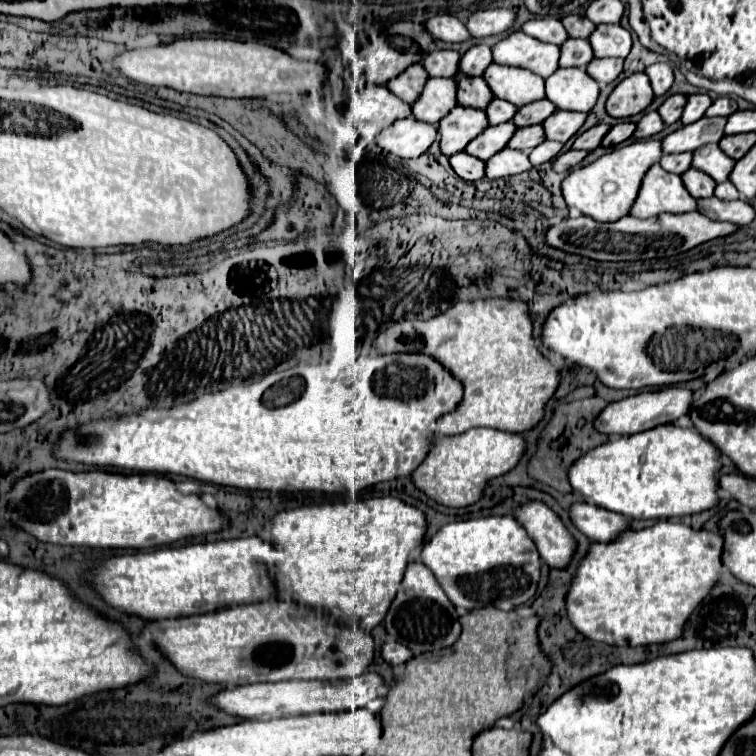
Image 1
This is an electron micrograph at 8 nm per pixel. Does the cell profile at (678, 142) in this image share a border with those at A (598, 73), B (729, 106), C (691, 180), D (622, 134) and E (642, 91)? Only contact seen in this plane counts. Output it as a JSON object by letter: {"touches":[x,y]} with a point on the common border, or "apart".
{"A":"apart","B":{"touches":[716,116]},"C":"apart","D":"apart","E":"apart"}

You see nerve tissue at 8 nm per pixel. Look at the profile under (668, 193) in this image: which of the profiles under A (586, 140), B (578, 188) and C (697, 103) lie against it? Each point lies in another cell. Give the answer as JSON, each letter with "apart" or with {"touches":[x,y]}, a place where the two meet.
{"A":"apart","B":{"touches":[641,186]},"C":"apart"}

